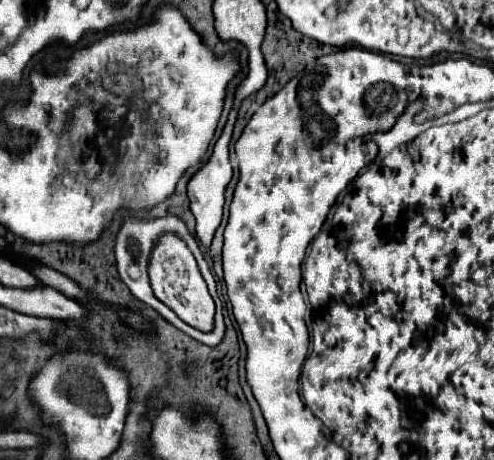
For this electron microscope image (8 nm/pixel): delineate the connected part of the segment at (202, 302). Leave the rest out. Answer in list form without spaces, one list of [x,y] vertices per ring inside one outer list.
[[[168,233],[158,241],[150,257],[150,283],[154,295],[166,303],[182,321],[203,332],[210,332],[214,328],[215,303],[198,271],[194,255],[180,237]]]

